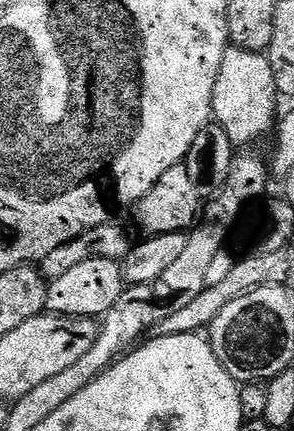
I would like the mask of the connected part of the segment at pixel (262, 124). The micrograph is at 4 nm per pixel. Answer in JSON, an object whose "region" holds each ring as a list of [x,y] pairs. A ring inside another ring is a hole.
{"region":[[[236,46],[228,48],[221,60],[221,72],[217,72],[217,84],[213,84],[211,112],[214,121],[225,128],[225,136],[229,136],[232,144],[239,148],[250,147],[255,144],[250,142],[276,129],[275,98],[275,77],[266,53],[245,52]]]}

